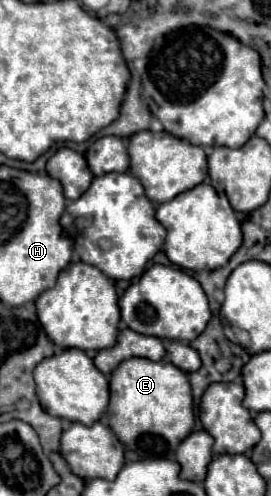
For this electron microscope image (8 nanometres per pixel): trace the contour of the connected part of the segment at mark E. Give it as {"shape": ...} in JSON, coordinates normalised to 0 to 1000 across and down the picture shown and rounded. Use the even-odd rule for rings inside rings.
{"shape":[[[458,726],[406,762],[406,819],[391,843],[435,887],[509,919],[635,927],[657,895],[716,863],[716,806],[686,750],[613,726]]]}

